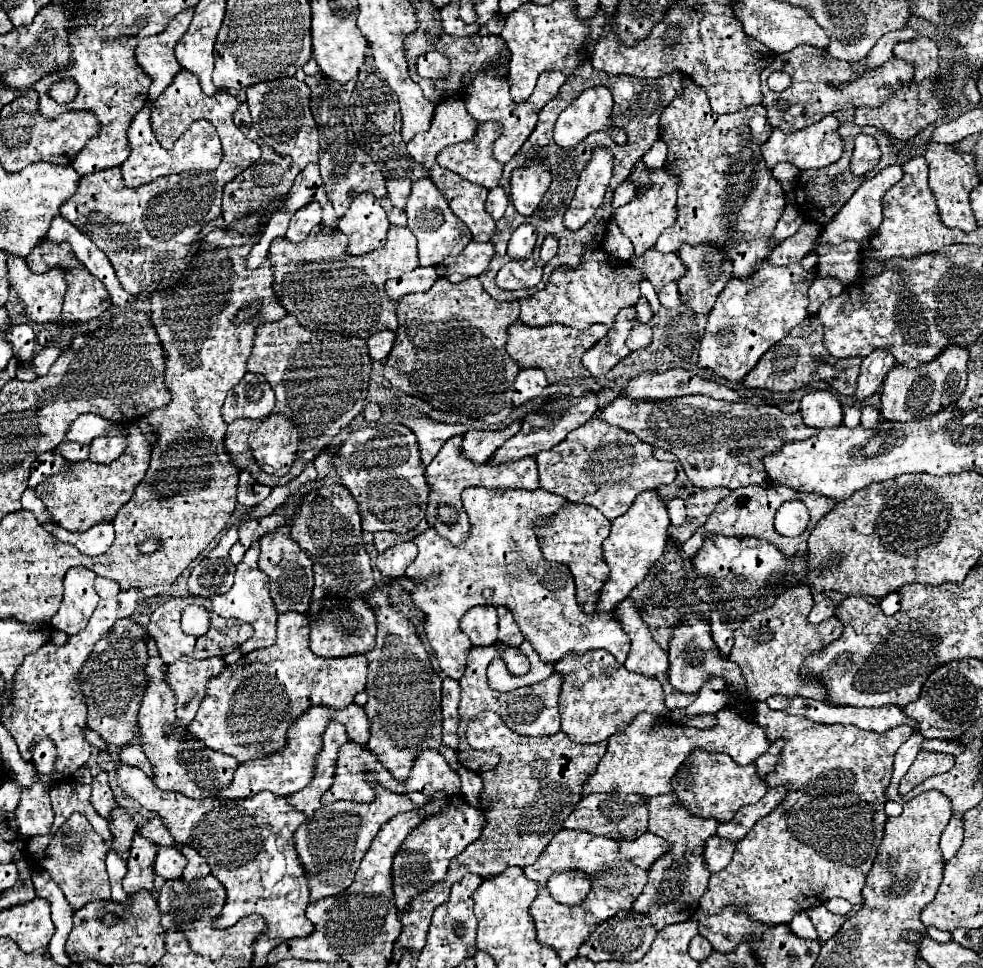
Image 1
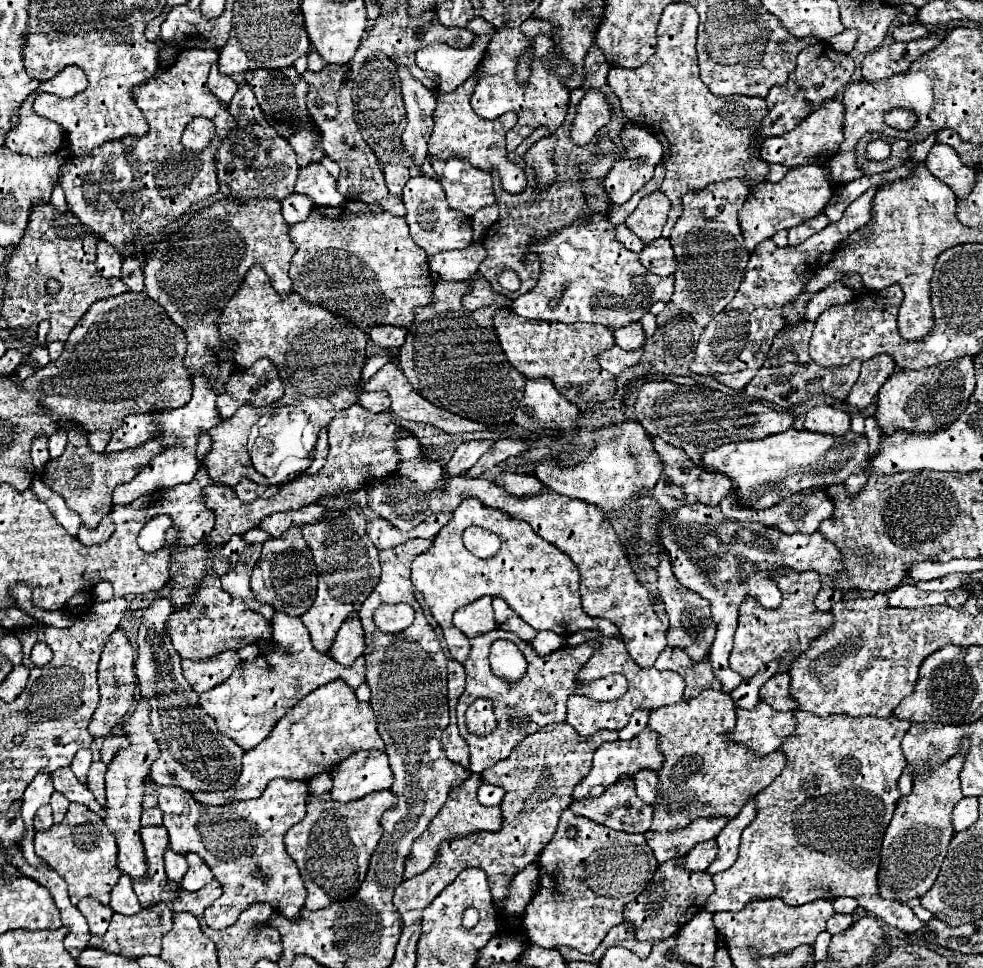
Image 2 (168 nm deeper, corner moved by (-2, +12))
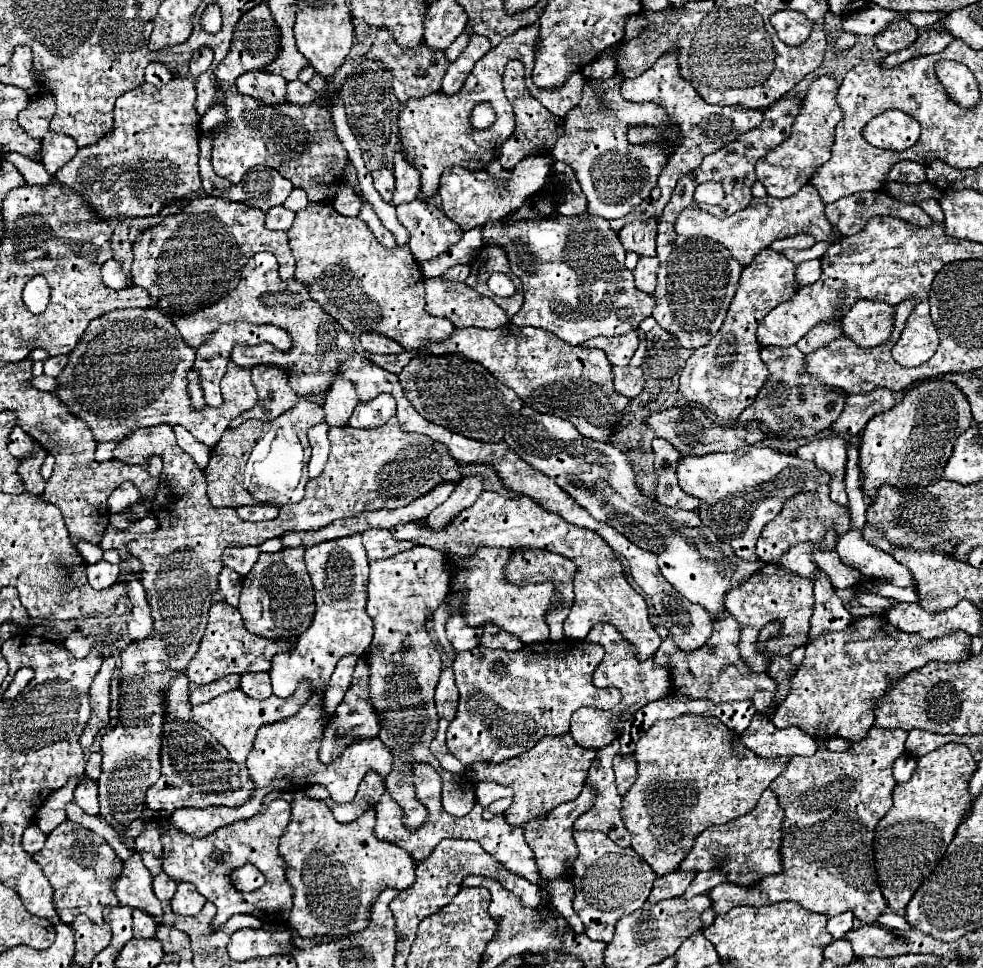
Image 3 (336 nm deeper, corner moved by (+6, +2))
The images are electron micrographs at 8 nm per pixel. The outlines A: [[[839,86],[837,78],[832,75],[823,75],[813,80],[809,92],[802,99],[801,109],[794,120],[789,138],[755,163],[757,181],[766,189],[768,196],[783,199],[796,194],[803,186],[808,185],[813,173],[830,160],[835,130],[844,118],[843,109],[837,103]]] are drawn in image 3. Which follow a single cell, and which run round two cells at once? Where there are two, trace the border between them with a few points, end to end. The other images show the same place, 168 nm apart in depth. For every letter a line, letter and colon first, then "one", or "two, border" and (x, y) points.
A: one

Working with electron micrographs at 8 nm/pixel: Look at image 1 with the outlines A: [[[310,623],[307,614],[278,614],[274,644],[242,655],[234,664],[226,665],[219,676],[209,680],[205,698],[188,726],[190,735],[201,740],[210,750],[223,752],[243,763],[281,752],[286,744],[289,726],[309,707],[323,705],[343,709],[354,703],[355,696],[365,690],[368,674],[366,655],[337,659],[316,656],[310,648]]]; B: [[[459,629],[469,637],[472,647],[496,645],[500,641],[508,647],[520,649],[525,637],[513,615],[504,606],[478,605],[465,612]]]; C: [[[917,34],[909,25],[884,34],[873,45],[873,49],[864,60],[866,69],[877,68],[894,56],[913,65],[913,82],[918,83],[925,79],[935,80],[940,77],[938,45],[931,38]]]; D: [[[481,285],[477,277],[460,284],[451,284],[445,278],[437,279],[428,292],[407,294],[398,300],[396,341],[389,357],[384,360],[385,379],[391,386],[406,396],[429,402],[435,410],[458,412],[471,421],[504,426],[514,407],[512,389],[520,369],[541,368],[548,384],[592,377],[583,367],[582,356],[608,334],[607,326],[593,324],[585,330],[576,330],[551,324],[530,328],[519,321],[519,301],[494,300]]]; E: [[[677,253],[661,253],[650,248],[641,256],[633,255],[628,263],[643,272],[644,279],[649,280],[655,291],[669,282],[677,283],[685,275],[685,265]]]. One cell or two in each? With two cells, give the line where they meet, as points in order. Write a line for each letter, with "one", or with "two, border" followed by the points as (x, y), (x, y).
A: one
B: two, border (496, 607), (497, 624), (498, 640)
C: two, border (917, 36), (913, 39), (900, 41), (891, 51), (893, 55)
D: two, border (518, 319), (507, 329), (504, 349), (520, 368)
E: one

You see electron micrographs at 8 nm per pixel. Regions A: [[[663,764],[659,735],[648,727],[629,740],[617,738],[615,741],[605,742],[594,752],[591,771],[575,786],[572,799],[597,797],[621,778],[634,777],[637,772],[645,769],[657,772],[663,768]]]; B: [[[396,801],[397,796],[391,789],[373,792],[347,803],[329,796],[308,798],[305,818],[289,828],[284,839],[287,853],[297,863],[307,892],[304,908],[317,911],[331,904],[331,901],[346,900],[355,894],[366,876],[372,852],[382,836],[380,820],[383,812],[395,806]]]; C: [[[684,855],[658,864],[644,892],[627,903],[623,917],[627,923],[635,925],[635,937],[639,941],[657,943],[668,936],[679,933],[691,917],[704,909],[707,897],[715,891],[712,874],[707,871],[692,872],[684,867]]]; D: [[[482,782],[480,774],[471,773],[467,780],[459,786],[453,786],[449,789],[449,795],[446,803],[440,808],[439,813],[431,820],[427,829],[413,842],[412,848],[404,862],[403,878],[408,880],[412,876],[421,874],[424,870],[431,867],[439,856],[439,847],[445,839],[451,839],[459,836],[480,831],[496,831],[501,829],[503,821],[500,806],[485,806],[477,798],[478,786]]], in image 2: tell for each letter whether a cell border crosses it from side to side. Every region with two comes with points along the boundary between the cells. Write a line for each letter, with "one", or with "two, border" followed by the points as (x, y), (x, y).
A: one
B: one
C: one
D: one

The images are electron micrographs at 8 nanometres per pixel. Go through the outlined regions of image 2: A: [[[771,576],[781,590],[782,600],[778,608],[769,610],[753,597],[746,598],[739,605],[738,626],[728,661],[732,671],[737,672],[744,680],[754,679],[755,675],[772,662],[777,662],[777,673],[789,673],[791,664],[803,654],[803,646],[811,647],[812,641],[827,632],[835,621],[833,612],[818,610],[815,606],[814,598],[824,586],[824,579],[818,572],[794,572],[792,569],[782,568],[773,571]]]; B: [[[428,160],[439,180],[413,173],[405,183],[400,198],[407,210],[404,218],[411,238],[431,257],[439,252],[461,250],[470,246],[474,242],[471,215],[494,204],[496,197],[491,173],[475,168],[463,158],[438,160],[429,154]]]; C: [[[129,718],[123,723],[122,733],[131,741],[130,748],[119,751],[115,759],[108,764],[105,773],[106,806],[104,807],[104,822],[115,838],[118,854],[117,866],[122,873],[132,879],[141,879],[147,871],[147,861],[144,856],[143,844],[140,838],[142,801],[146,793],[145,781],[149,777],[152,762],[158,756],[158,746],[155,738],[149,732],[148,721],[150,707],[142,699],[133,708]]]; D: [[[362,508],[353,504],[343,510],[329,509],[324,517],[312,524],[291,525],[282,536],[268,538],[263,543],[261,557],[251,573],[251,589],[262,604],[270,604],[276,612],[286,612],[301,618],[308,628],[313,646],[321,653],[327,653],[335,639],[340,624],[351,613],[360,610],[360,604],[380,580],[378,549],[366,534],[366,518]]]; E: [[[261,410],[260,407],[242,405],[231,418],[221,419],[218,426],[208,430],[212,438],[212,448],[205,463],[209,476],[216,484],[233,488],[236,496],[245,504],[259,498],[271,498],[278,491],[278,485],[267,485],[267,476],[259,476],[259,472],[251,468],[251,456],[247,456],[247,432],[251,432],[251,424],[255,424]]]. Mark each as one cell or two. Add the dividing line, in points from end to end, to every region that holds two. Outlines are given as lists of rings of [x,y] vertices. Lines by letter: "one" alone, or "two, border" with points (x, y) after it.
A: one
B: two, border (439, 180), (446, 202), (451, 207), (470, 216)
C: one
D: two, border (300, 527), (302, 537), (311, 552), (317, 578), (315, 597), (300, 617)
E: two, border (266, 485), (257, 483), (244, 476), (233, 488)

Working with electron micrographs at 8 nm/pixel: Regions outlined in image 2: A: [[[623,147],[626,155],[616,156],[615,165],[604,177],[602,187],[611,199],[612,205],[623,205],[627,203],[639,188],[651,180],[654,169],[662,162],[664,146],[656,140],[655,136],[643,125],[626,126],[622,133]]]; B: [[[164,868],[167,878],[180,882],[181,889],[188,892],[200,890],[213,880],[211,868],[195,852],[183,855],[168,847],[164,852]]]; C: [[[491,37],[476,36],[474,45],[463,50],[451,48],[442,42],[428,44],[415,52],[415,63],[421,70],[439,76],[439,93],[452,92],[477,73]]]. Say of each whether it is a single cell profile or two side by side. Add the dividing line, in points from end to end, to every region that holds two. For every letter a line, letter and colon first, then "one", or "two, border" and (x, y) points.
A: one
B: two, border (185, 855), (187, 868), (180, 882)
C: one

